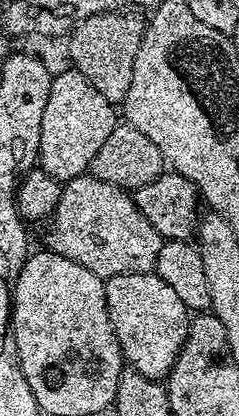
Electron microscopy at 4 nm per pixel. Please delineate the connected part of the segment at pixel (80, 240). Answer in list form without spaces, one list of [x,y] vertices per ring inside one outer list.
[[[91,174],[76,176],[61,187],[60,201],[50,217],[51,224],[47,251],[70,258],[70,262],[78,262],[83,268],[90,270],[90,274],[101,278],[117,276],[123,272],[153,271],[156,255],[162,243],[161,236],[154,230],[154,226],[150,226],[150,222],[146,222],[146,218],[138,210],[135,199],[125,189]]]

